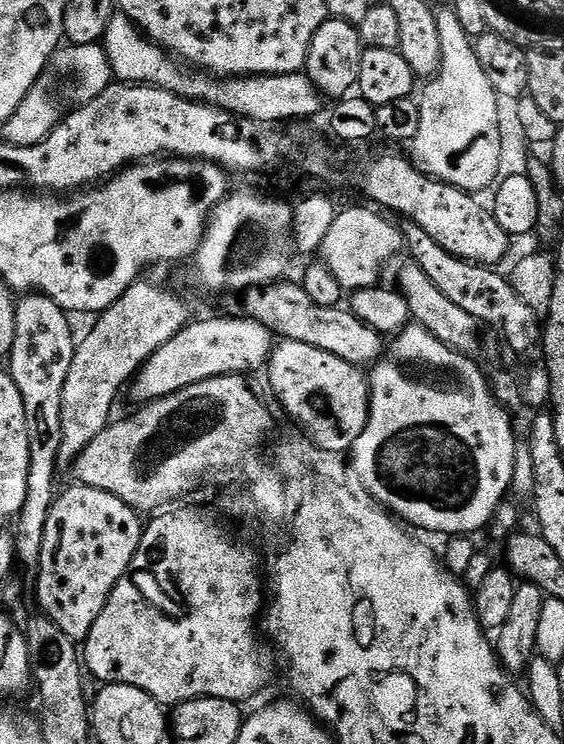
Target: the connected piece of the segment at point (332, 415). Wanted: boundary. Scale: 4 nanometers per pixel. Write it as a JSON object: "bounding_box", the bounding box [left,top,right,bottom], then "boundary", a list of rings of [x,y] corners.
{"bounding_box":[268,340,368,454],"boundary":[[[284,340],[268,357],[268,384],[292,420],[304,427],[303,435],[324,452],[344,454],[351,449],[368,421],[368,376],[350,362],[342,362],[318,346]]]}

